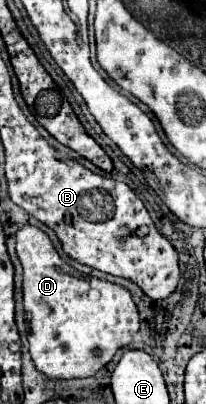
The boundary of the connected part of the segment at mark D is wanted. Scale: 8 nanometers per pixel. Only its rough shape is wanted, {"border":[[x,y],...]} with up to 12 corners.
{"border":[[16,233],[30,355],[92,377],[132,343],[132,295],[74,277],[50,237]]}

